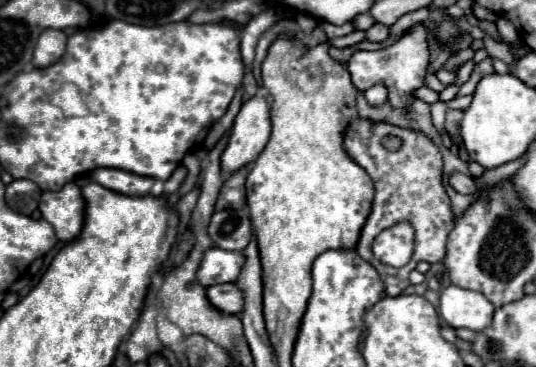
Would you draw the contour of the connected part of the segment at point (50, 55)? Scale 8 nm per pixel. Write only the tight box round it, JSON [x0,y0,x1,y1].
[33,30,67,68]

